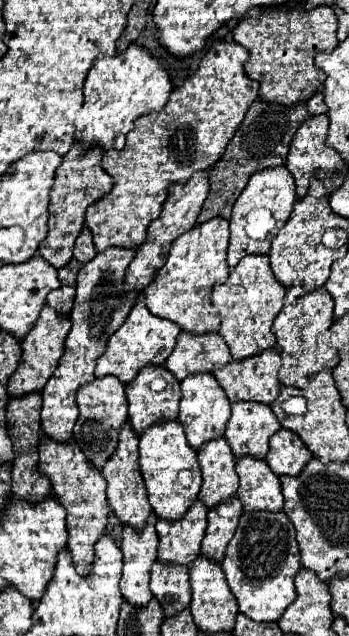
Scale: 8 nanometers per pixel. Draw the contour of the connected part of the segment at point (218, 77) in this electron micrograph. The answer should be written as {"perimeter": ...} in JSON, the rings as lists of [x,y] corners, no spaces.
{"perimeter":[[[214,41],[200,61],[198,71],[184,81],[180,89],[174,89],[166,107],[160,113],[144,115],[136,121],[136,127],[126,137],[124,151],[106,151],[102,155],[102,167],[114,179],[112,191],[88,207],[86,227],[92,231],[96,253],[108,249],[110,245],[124,249],[138,249],[146,241],[146,231],[150,221],[160,215],[162,203],[168,195],[168,187],[174,183],[188,183],[196,171],[208,171],[224,155],[230,137],[240,127],[246,111],[258,97],[258,83],[244,73],[244,63],[248,61],[248,51],[238,43]]]}

